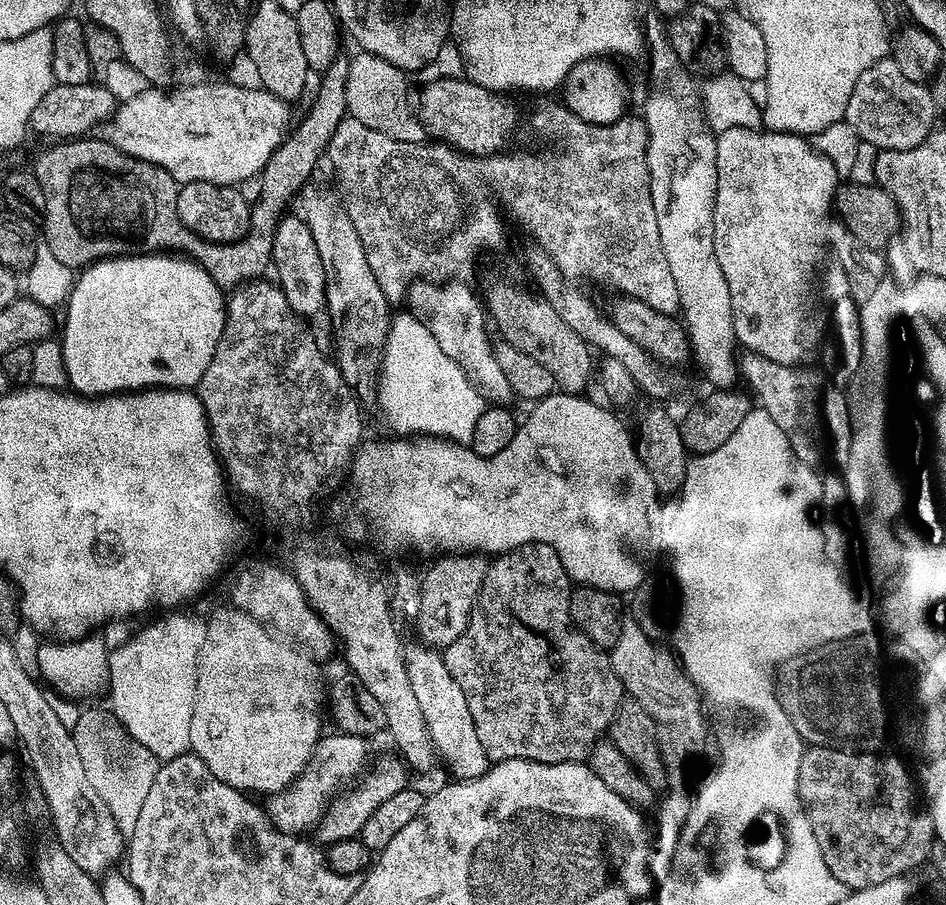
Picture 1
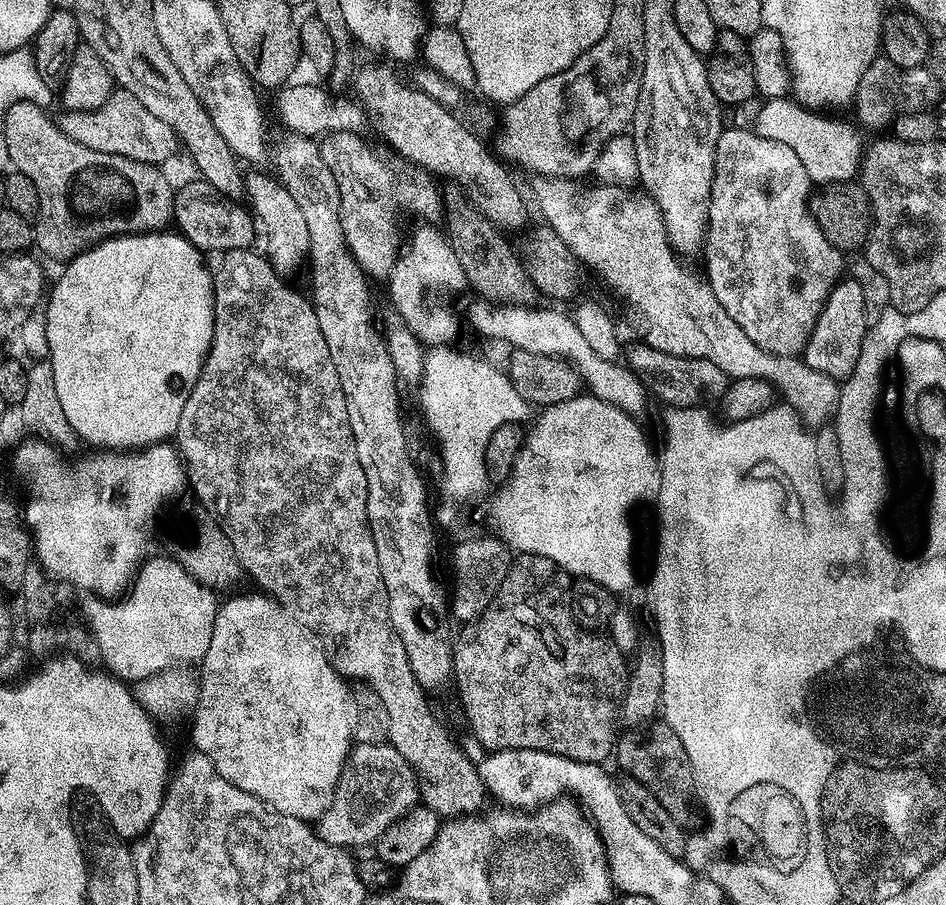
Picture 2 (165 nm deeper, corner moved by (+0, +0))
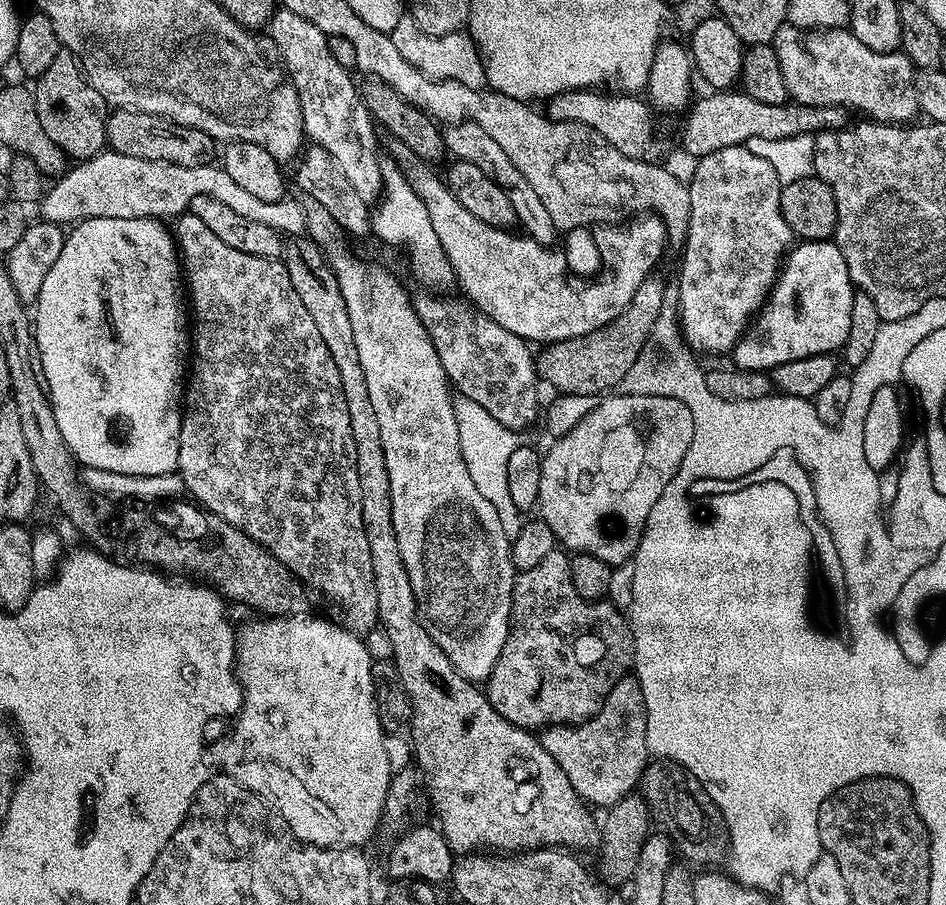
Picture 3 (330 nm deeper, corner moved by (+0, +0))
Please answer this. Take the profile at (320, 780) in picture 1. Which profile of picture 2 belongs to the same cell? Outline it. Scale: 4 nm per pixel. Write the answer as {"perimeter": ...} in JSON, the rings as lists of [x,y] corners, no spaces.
{"perimeter":[[[356,744],[340,776],[331,806],[319,818],[318,831],[323,840],[339,848],[357,850],[367,844],[369,847],[417,804],[418,775],[392,744]]]}

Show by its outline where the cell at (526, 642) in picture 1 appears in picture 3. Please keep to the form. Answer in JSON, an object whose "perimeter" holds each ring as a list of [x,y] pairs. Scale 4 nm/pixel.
{"perimeter":[[[550,552],[538,566],[516,577],[514,594],[510,597],[510,627],[504,649],[486,681],[486,695],[490,706],[519,728],[543,730],[555,724],[581,724],[598,714],[600,707],[614,689],[614,684],[629,675],[636,655],[632,625],[625,613],[607,599],[587,600],[574,590],[570,582],[569,553]]]}

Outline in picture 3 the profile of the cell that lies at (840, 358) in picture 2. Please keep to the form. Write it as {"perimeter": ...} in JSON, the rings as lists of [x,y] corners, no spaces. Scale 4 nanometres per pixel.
{"perimeter":[[[806,240],[797,243],[795,247],[789,251],[781,267],[780,275],[776,277],[776,285],[772,287],[772,293],[768,296],[768,299],[764,301],[764,306],[755,317],[754,323],[749,326],[744,332],[744,335],[733,344],[730,353],[731,363],[742,370],[771,373],[772,369],[782,366],[782,362],[790,362],[794,358],[810,358],[814,354],[826,354],[827,352],[833,354],[839,353],[846,342],[846,334],[850,334],[850,306],[852,305],[853,295],[854,285],[850,274],[846,270],[846,258],[842,258],[842,250],[838,245],[832,240]]]}

